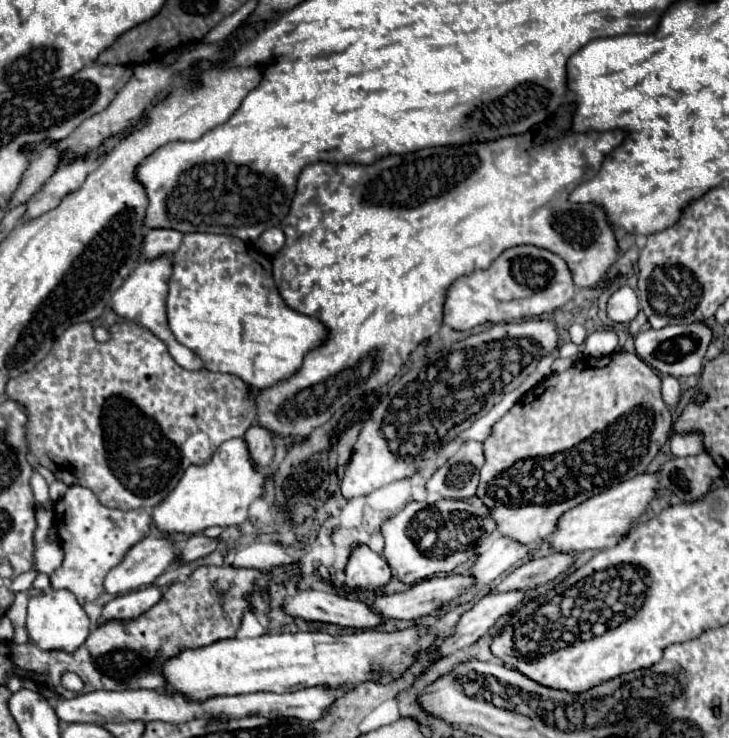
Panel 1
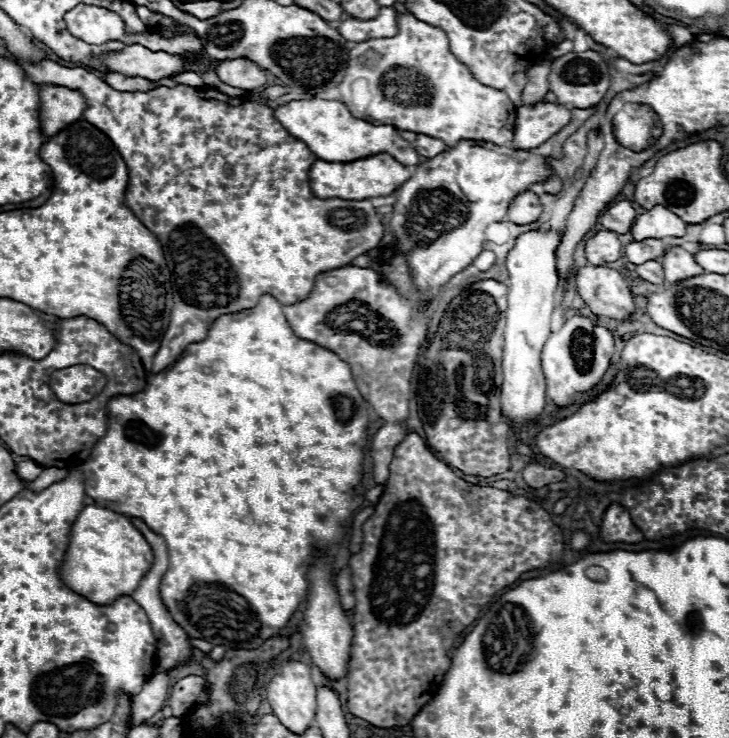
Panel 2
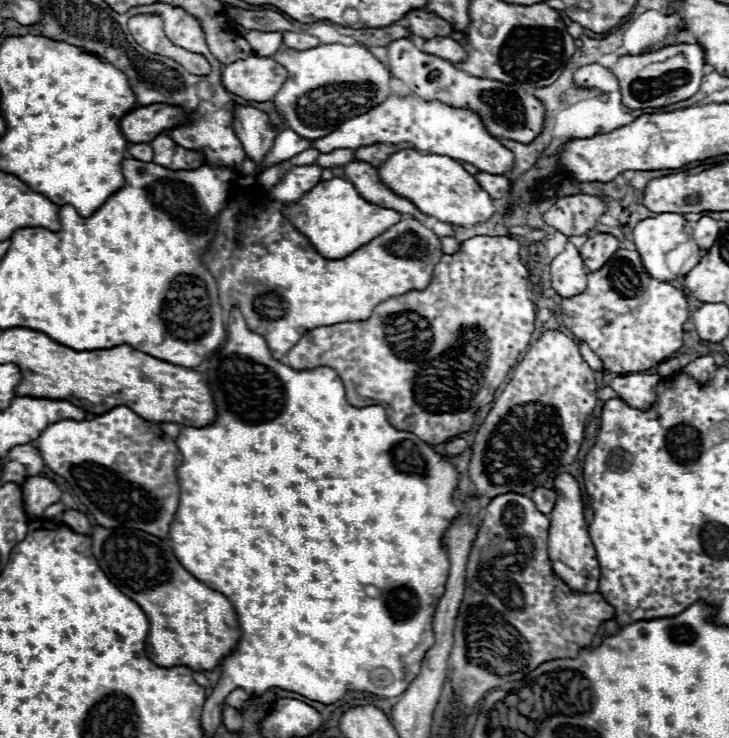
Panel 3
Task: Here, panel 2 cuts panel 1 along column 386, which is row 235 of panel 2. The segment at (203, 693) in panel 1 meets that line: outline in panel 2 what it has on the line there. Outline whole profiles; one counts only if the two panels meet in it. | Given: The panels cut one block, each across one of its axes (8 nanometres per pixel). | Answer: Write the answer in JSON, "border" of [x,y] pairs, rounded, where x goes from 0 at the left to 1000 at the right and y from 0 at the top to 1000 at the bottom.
{"border":[[[900,276],[897,282],[878,290],[867,309],[864,309],[870,325],[886,325],[886,322],[914,322],[914,320],[938,320],[941,301],[933,298],[925,287],[916,282]]]}

